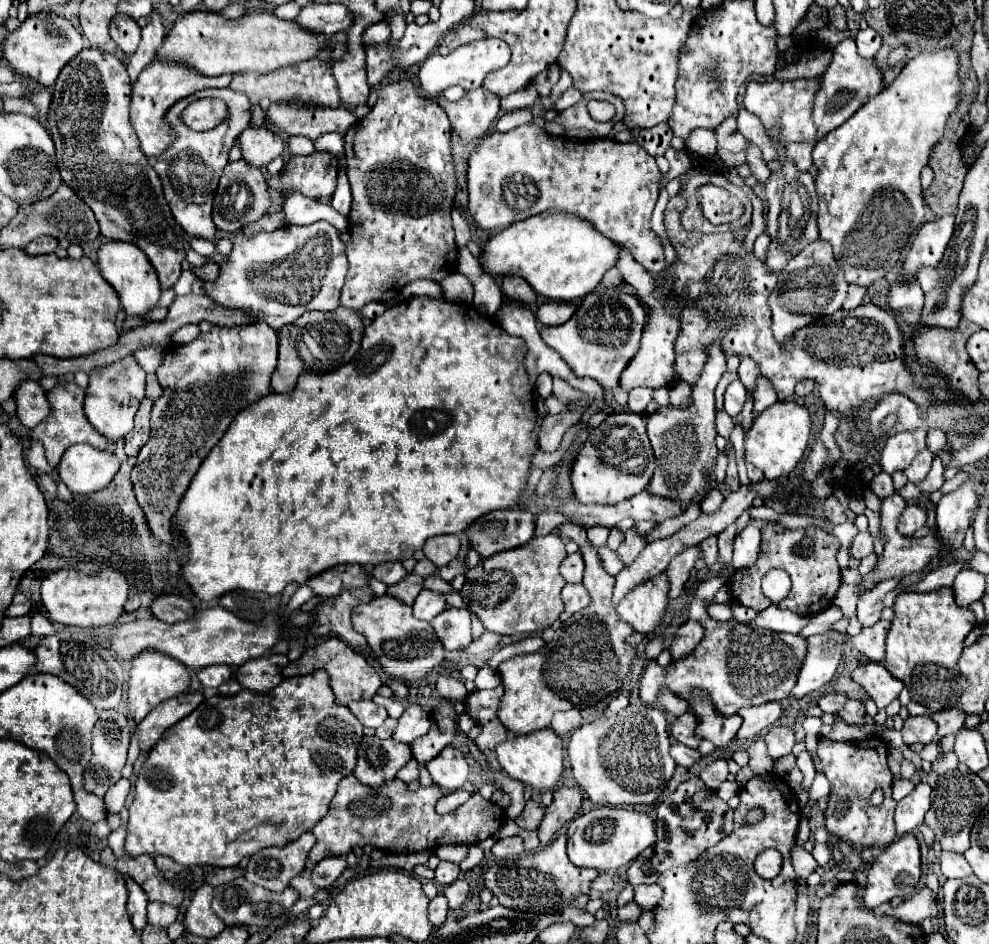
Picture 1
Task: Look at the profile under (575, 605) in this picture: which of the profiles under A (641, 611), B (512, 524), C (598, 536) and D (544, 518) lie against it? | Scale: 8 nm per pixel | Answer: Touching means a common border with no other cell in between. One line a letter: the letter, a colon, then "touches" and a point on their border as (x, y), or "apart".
A: apart
B: apart
C: apart
D: apart

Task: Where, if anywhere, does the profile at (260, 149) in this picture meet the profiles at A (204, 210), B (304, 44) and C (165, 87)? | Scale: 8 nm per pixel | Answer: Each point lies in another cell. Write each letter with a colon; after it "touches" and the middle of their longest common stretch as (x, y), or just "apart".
A: touches (241, 132)
B: apart
C: apart

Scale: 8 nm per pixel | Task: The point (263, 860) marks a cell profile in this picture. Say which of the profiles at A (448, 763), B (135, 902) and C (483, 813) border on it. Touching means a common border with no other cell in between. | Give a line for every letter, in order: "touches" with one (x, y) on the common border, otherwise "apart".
A: apart
B: apart
C: touches (312, 845)

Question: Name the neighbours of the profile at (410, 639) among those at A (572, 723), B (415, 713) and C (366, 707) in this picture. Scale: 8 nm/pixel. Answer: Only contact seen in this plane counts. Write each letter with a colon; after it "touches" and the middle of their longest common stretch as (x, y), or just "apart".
A: apart
B: apart
C: apart

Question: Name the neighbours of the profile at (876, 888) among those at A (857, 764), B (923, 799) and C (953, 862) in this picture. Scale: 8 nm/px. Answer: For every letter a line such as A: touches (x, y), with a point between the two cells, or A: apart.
A: touches (889, 844)
B: touches (906, 833)
C: apart

